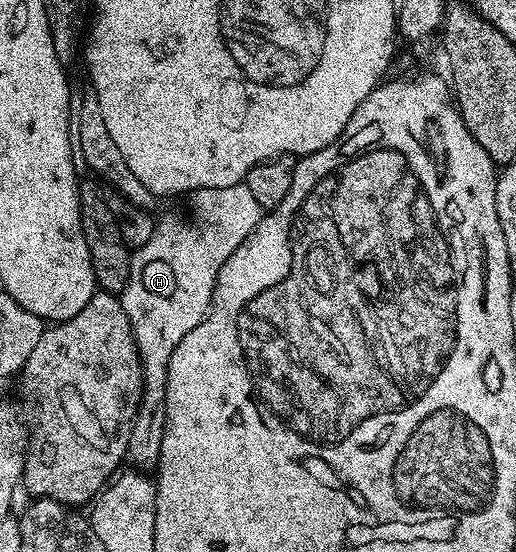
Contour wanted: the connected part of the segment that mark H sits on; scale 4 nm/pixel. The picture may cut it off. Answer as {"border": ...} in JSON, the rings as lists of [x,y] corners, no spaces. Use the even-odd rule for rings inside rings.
{"border":[[[236,183],[235,185],[227,185],[223,189],[215,189],[214,187],[208,187],[201,193],[201,199],[203,199],[203,207],[197,203],[193,207],[193,216],[190,217],[187,223],[184,223],[181,219],[165,219],[154,226],[151,233],[151,241],[147,241],[147,245],[136,248],[132,252],[129,261],[129,280],[124,289],[119,293],[119,298],[123,309],[127,313],[129,318],[129,324],[133,330],[133,336],[135,337],[135,345],[137,346],[137,352],[141,358],[141,372],[143,373],[143,389],[141,390],[141,400],[137,406],[137,416],[133,422],[133,428],[131,429],[131,437],[129,438],[129,444],[125,450],[128,462],[136,470],[142,473],[149,473],[154,470],[157,458],[161,452],[161,442],[163,441],[163,429],[165,428],[165,394],[167,393],[167,365],[171,361],[171,353],[175,353],[175,345],[179,345],[179,341],[183,341],[183,337],[187,337],[187,333],[191,333],[191,329],[195,329],[195,325],[199,325],[199,321],[205,319],[205,315],[209,311],[209,306],[213,303],[213,286],[217,280],[217,274],[219,269],[223,269],[223,261],[227,261],[227,257],[231,257],[231,253],[235,253],[235,249],[239,249],[239,245],[243,245],[243,241],[247,241],[247,237],[252,231],[257,228],[259,221],[261,220],[263,209],[259,205],[259,201],[255,201],[255,196],[251,194],[251,189],[247,189],[244,183]]]}

